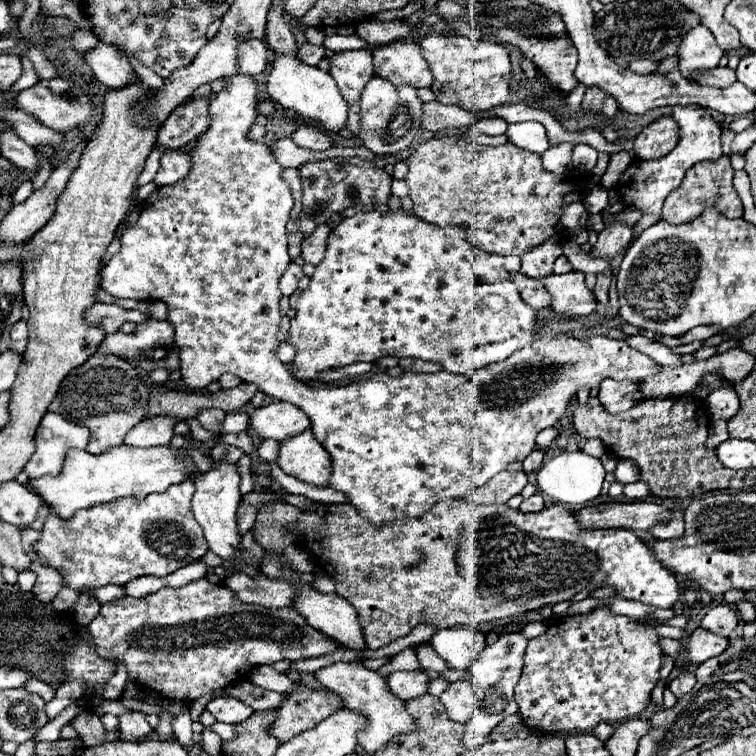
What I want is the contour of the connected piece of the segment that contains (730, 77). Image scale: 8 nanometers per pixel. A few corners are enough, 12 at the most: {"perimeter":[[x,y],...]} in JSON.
{"perimeter":[[716,66],[700,72],[696,82],[724,88],[736,82],[730,68]]}

